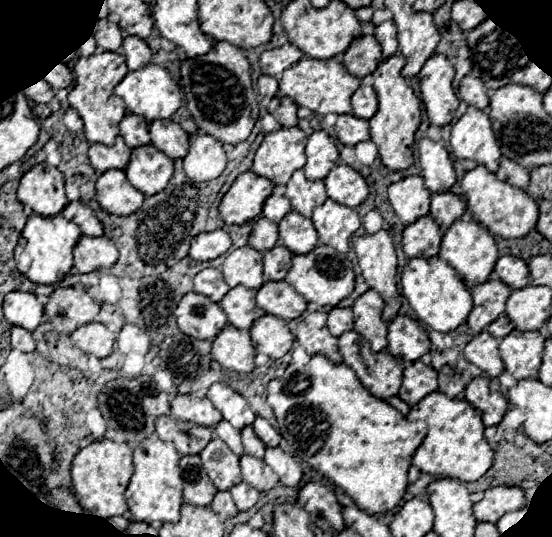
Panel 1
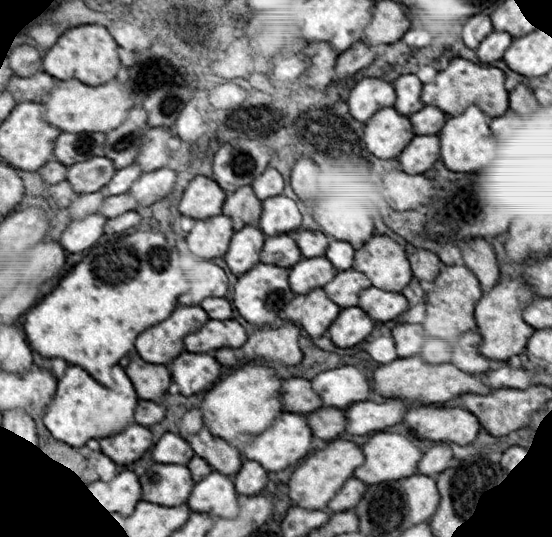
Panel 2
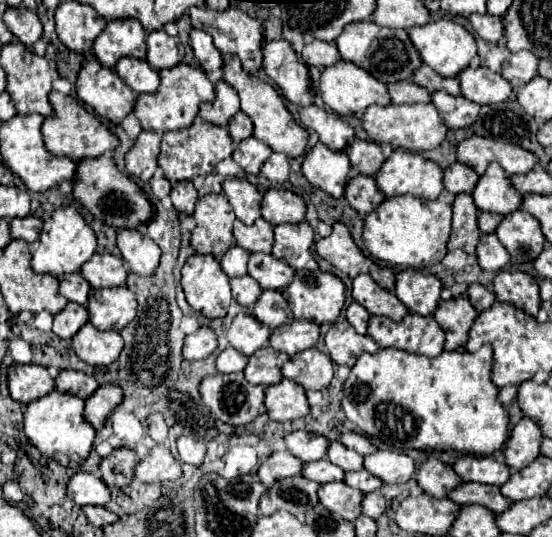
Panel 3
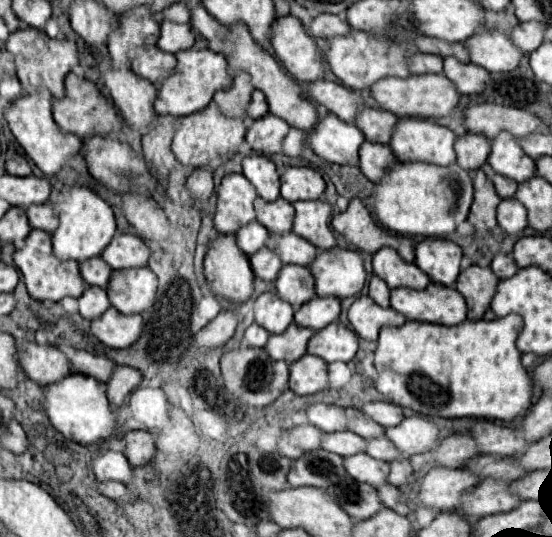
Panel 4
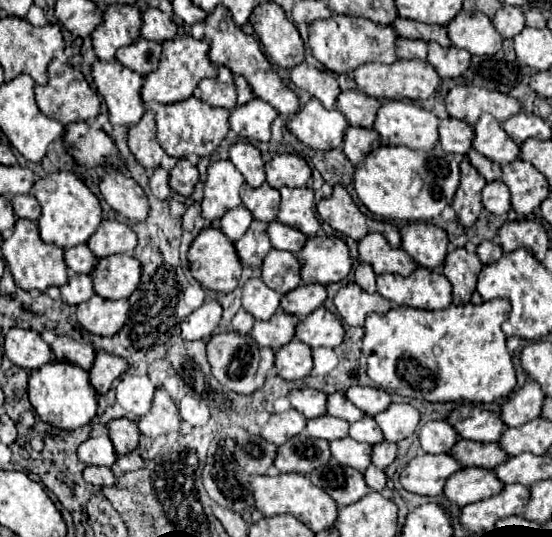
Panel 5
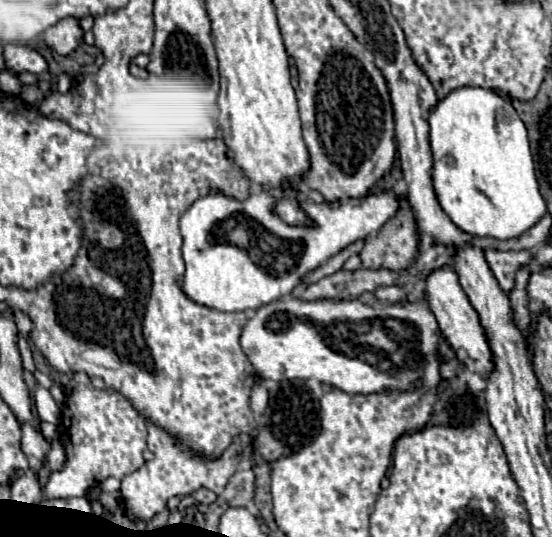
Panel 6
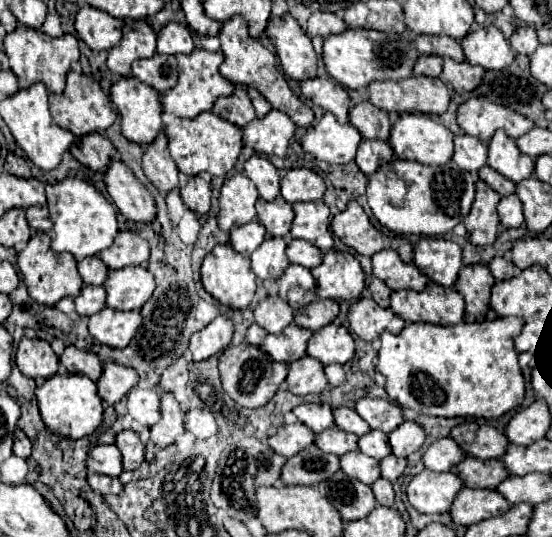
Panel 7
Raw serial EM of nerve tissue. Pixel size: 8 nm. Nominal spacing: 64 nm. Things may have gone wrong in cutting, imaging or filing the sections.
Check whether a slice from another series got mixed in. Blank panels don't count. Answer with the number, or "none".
6

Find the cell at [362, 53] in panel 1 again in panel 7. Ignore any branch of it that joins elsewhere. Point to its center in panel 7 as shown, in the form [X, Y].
[236, 109]

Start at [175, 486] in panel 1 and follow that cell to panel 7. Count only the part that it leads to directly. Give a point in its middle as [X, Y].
[281, 509]

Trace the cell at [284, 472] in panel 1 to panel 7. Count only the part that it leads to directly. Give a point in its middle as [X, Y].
[407, 439]

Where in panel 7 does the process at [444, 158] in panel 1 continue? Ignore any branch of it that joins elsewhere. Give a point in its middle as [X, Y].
[331, 96]

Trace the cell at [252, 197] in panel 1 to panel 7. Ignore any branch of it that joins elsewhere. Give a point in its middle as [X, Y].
[226, 275]

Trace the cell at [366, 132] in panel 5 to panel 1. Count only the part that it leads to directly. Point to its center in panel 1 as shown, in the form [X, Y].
[423, 238]

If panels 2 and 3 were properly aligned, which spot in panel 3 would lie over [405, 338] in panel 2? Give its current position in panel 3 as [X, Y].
[252, 158]

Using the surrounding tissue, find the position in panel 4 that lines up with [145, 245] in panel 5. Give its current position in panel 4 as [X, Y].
[159, 258]

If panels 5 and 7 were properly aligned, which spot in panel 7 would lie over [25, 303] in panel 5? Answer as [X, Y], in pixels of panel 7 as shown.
[38, 314]

